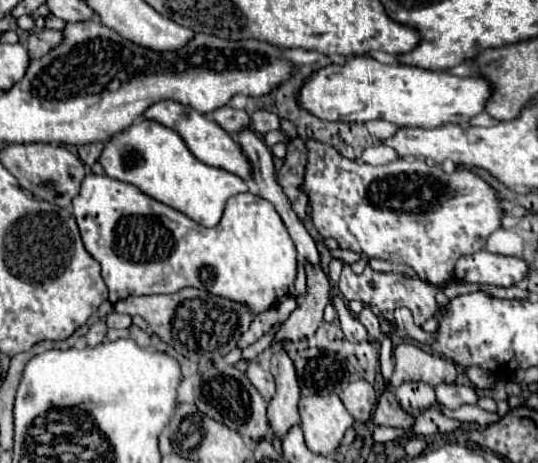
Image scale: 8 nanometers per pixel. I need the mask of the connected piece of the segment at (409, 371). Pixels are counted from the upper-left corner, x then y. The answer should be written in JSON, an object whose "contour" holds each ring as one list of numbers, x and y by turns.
{"contour":[[402,343,394,349,394,375,390,385,396,389,404,381,422,381,432,387,440,383,454,383,456,367,440,355,432,355,412,343]]}

